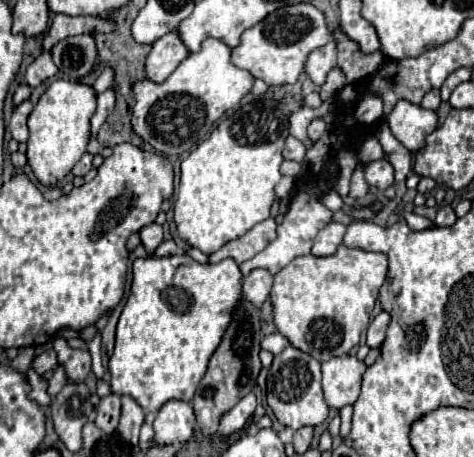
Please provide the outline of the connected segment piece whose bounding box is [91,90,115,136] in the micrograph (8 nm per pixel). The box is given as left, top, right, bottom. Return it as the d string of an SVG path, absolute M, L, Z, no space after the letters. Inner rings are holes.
M105 90L103 94L99 94L99 98L97 98L97 110L95 110L93 118L91 118L91 136L97 136L101 124L105 122L105 118L113 110L113 106L115 106L115 92L113 90Z

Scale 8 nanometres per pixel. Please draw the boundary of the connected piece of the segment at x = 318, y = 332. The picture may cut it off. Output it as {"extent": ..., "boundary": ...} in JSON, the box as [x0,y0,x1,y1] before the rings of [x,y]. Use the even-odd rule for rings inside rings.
{"extent":[271,244,389,362],"boundary":[[[345,244],[325,258],[313,254],[295,258],[275,274],[271,304],[277,330],[295,348],[311,354],[319,362],[345,356],[359,344],[361,334],[369,324],[371,310],[387,278],[387,264],[389,258],[381,252],[345,248]]]}

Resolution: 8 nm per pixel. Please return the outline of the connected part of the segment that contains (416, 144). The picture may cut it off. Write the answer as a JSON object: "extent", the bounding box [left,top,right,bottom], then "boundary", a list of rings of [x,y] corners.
{"extent":[385,100,437,152],"boundary":[[[399,100],[389,116],[385,116],[385,122],[407,150],[417,152],[425,146],[425,136],[437,128],[437,114],[407,100]]]}

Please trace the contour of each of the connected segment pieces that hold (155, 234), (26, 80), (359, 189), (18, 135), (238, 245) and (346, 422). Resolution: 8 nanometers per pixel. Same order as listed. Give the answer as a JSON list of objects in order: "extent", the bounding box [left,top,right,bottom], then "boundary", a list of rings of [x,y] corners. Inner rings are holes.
[{"extent":[139,222,163,254],"boundary":[[[153,222],[153,224],[145,226],[145,228],[141,228],[139,236],[141,236],[141,242],[147,248],[147,252],[153,254],[155,248],[163,242],[163,228],[157,222]]]},{"extent":[21,52,57,88],"boundary":[[[41,52],[41,56],[27,68],[21,84],[29,84],[31,88],[39,86],[43,80],[51,78],[57,74],[57,66],[53,64],[51,60],[51,54],[49,52]]]},{"extent":[349,166,369,198],"boundary":[[[359,166],[359,168],[355,168],[355,172],[353,172],[353,176],[351,176],[349,196],[351,196],[351,198],[361,198],[361,196],[367,194],[367,190],[369,190],[369,186],[367,186],[367,182],[365,182],[365,178],[363,178],[363,168]]]},{"extent":[9,100,33,142],"boundary":[[[29,100],[21,102],[13,110],[13,116],[11,116],[11,122],[9,122],[9,130],[11,130],[11,134],[13,134],[13,138],[17,142],[27,142],[27,136],[29,136],[29,132],[27,132],[27,116],[29,116],[31,110],[33,110],[33,104]]]},{"extent":[209,210,277,264],"boundary":[[[271,210],[271,216],[263,222],[259,222],[257,226],[253,226],[245,236],[227,242],[223,248],[219,248],[217,252],[213,252],[209,256],[209,262],[219,262],[223,258],[233,258],[237,264],[253,258],[257,252],[261,252],[265,246],[269,246],[269,242],[273,242],[273,238],[277,238],[277,222],[275,222],[277,210]]]},{"extent":[339,406,353,438],"boundary":[[[343,406],[343,408],[339,410],[339,414],[341,414],[341,436],[345,438],[345,436],[349,434],[349,430],[351,430],[351,416],[353,416],[353,406]]]}]

